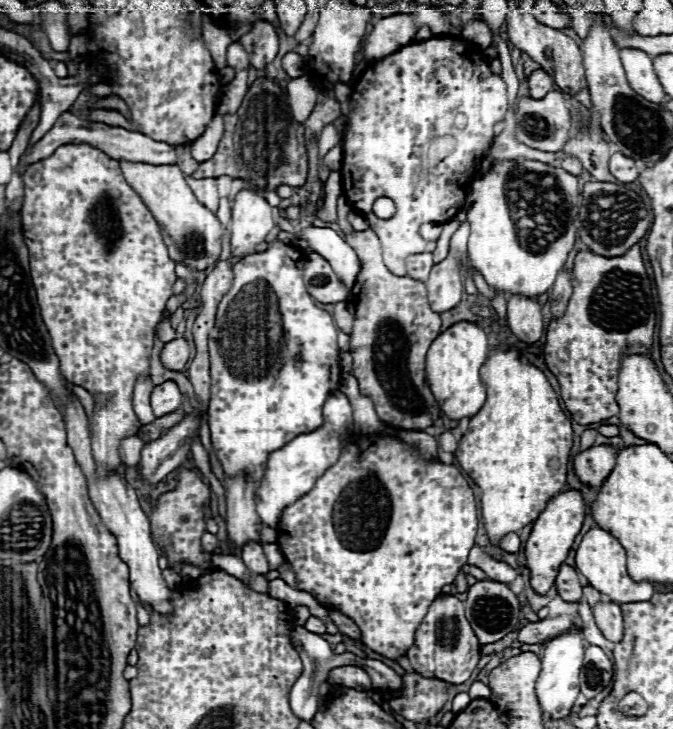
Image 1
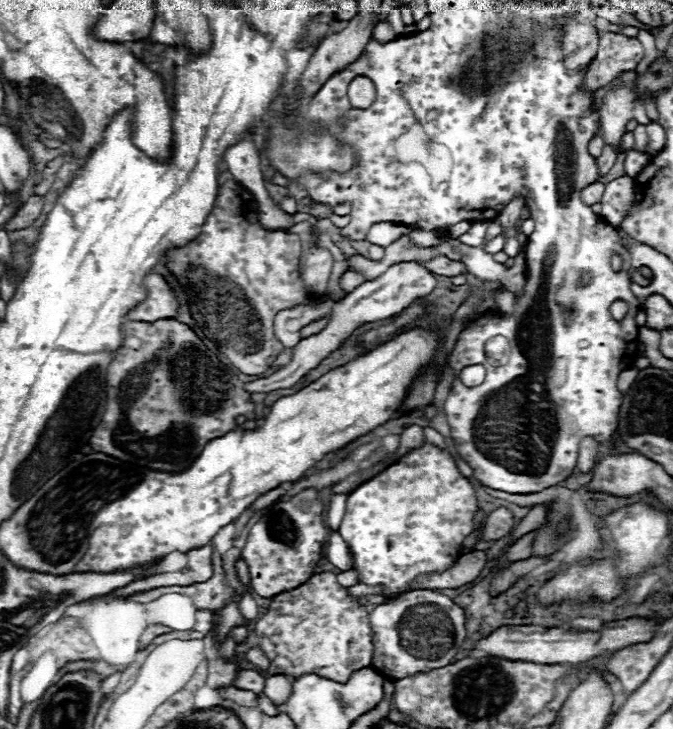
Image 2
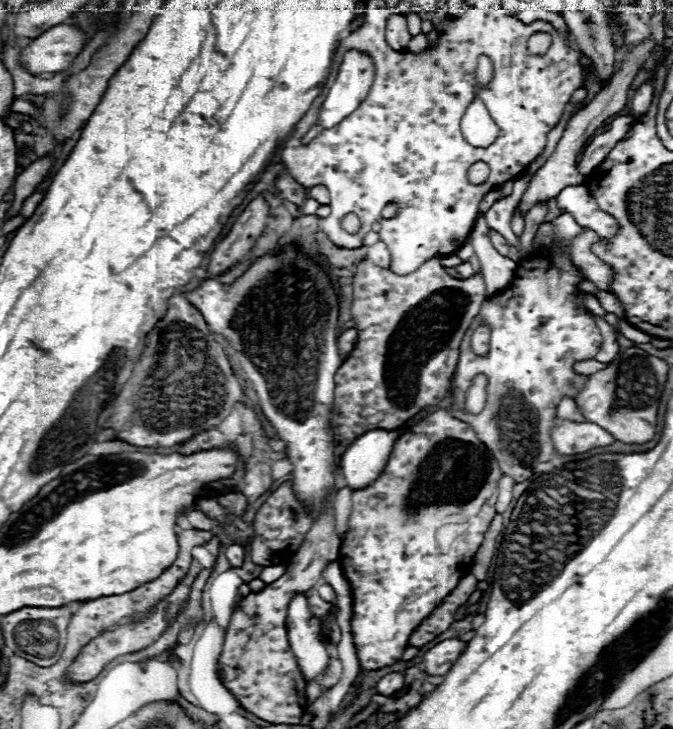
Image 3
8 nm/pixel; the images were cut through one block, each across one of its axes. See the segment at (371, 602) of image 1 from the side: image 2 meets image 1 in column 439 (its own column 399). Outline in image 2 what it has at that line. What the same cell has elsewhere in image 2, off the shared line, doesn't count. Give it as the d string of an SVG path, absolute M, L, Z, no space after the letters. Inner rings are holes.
M428 440L422 446L404 454L396 464L388 466L378 476L370 478L354 492L348 494L346 514L338 528L344 542L350 546L358 582L366 586L382 586L380 594L366 596L368 604L380 606L392 598L408 592L408 586L422 574L444 572L460 558L462 542L474 530L474 512L478 510L478 500L474 486L460 474L456 460L448 450L442 450Z

